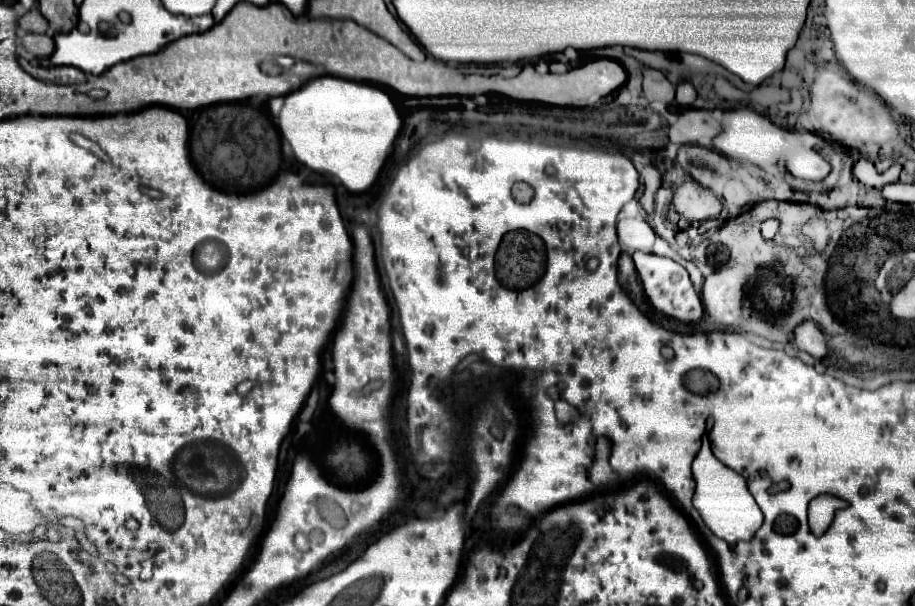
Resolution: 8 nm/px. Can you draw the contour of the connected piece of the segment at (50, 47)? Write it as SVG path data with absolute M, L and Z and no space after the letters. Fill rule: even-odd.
M25 34L23 36L23 46L25 46L27 52L35 54L37 58L51 56L51 52L55 50L55 42L47 34Z

